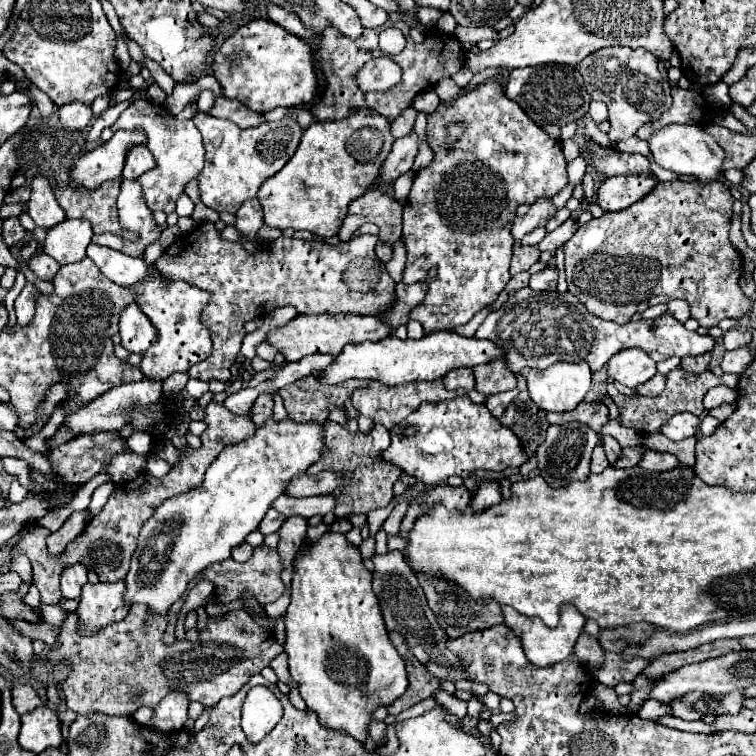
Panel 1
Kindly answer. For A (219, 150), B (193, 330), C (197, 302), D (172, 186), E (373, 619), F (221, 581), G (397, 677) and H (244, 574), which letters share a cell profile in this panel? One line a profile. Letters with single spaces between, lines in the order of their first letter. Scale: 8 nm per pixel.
A
B C
D
E G
F H

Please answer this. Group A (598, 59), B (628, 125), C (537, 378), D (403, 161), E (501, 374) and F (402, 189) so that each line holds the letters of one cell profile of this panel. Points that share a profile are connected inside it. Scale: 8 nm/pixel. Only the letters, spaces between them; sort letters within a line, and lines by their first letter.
A B
C
D
E
F

